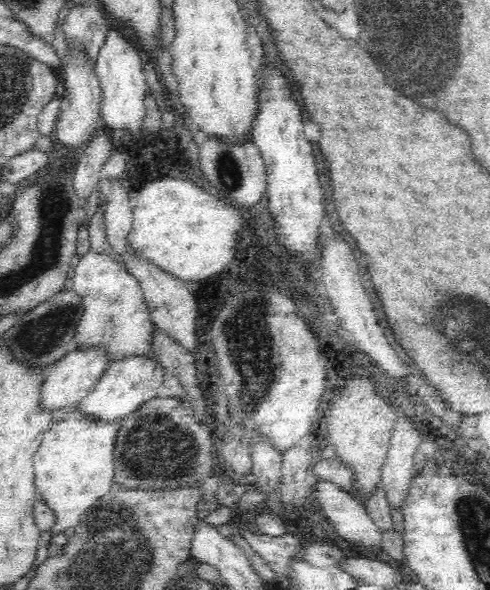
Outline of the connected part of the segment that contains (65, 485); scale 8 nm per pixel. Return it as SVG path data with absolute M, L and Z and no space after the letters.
M74 404L69 407L62 421L54 423L50 431L44 435L38 453L34 455L34 483L42 501L54 510L56 523L49 531L40 531L34 571L48 559L47 544L50 536L63 533L69 527L76 527L82 514L86 513L99 497L110 491L115 475L112 453L120 427L120 421L104 422L100 418L94 418L92 414L78 410L78 404Z

